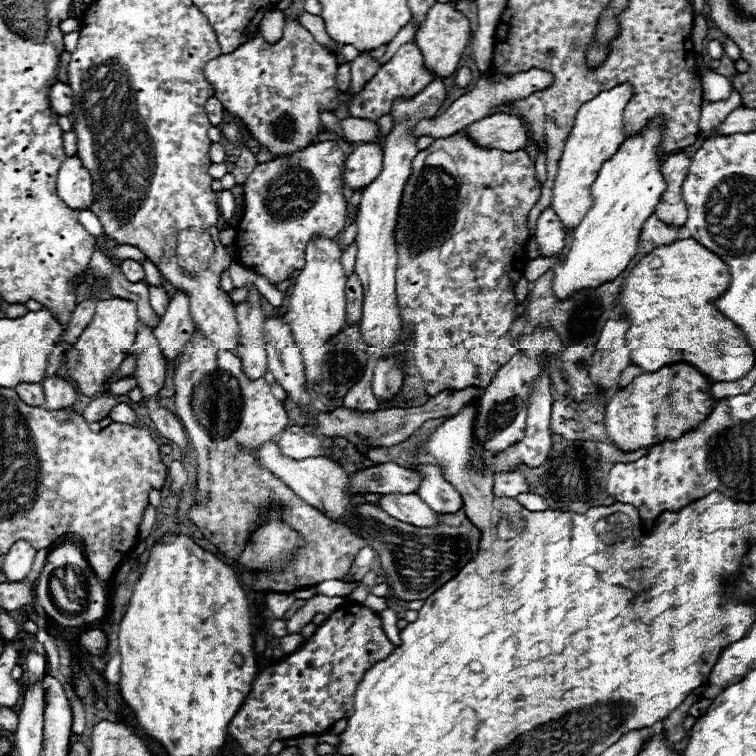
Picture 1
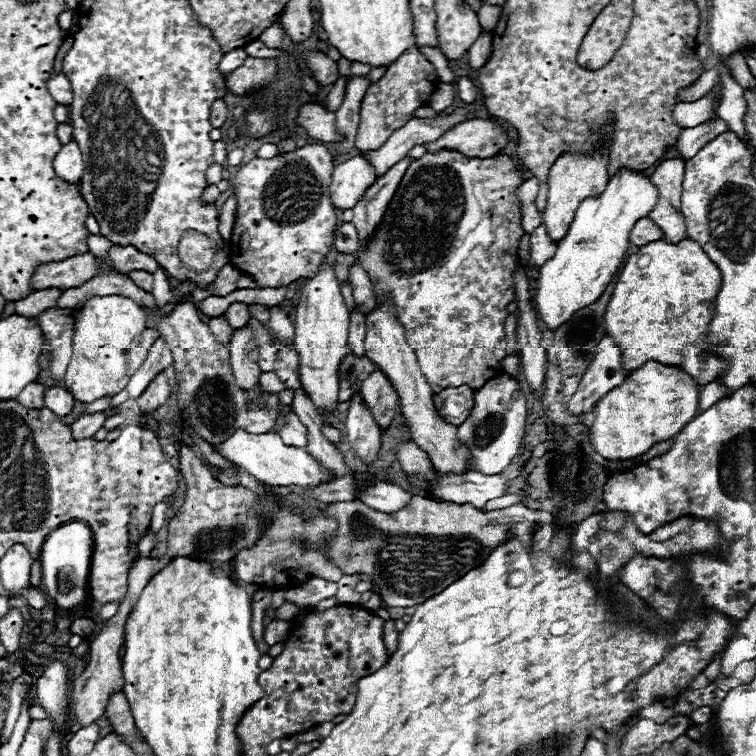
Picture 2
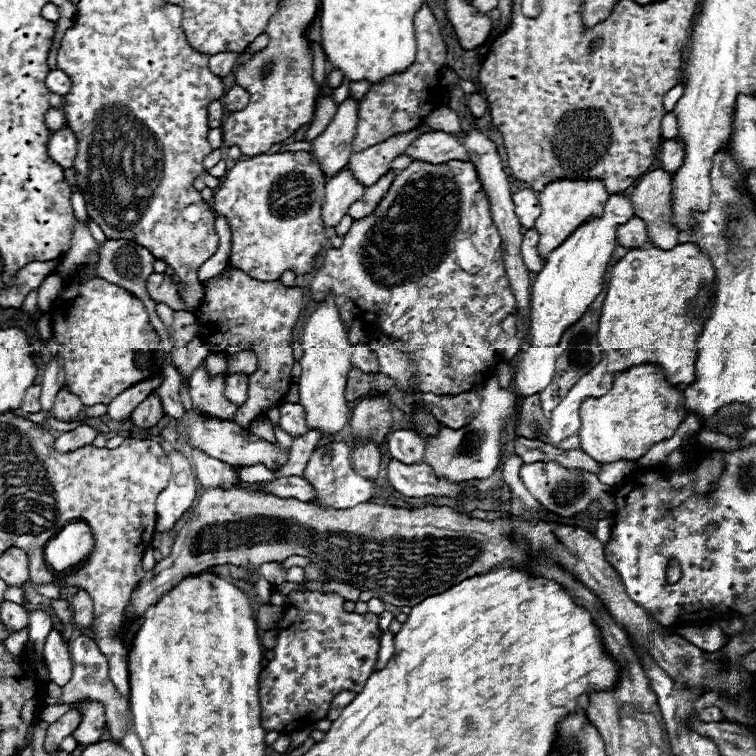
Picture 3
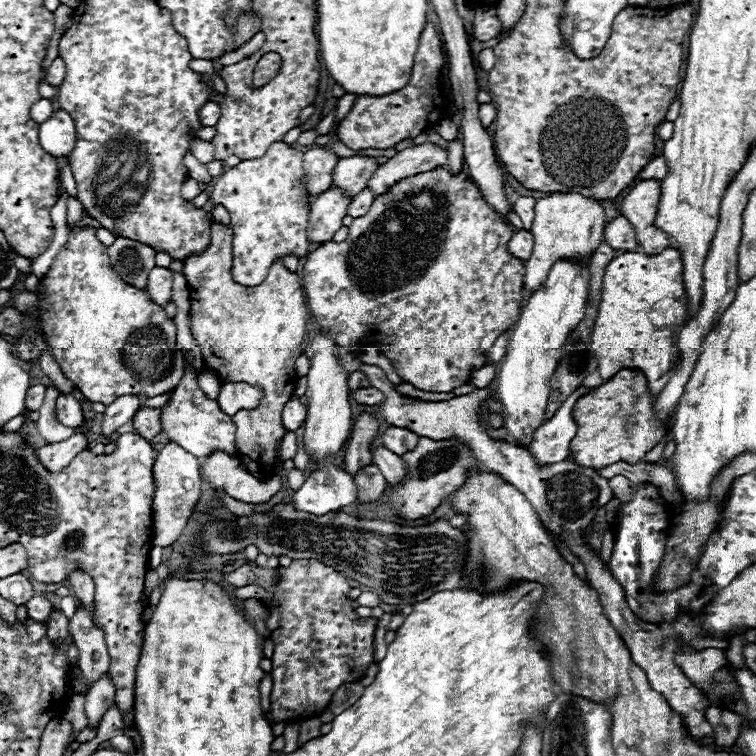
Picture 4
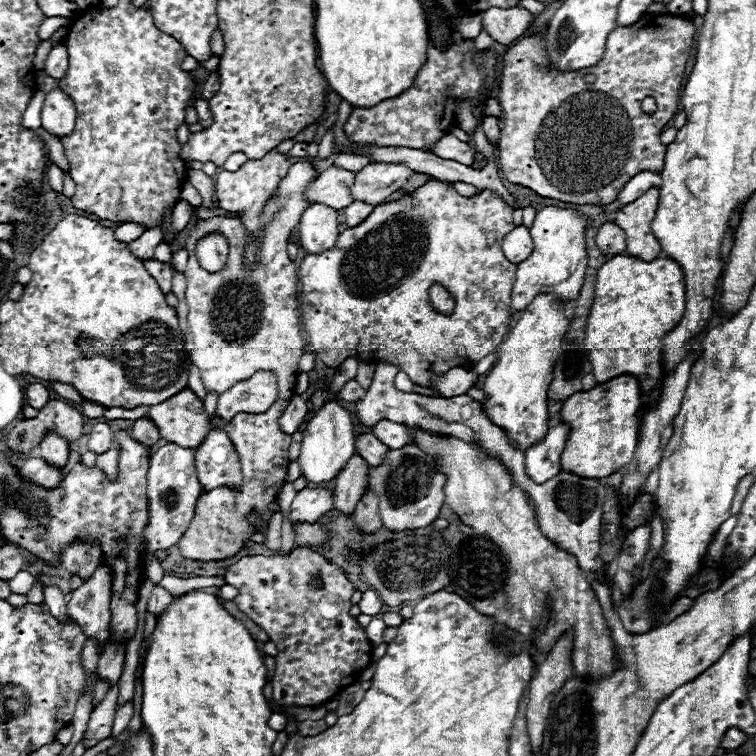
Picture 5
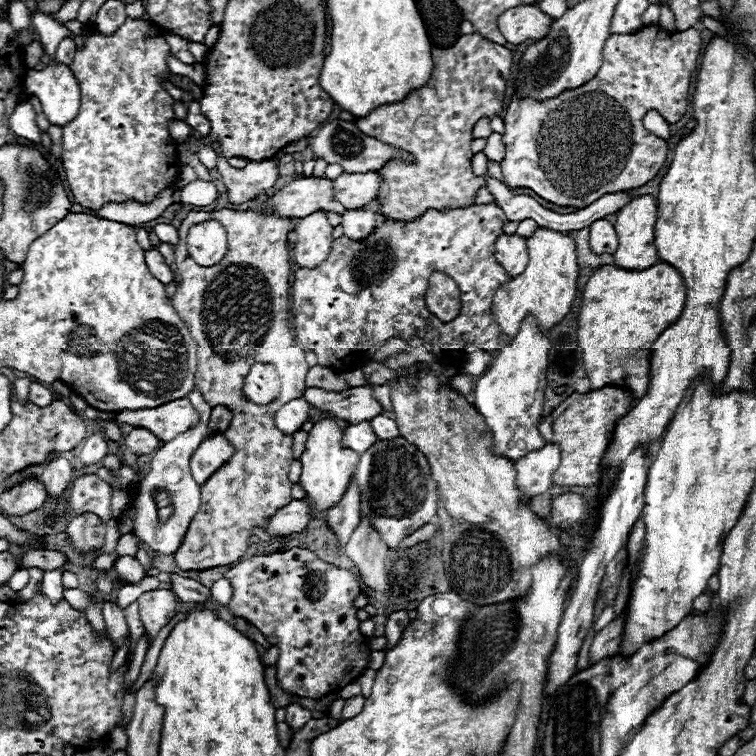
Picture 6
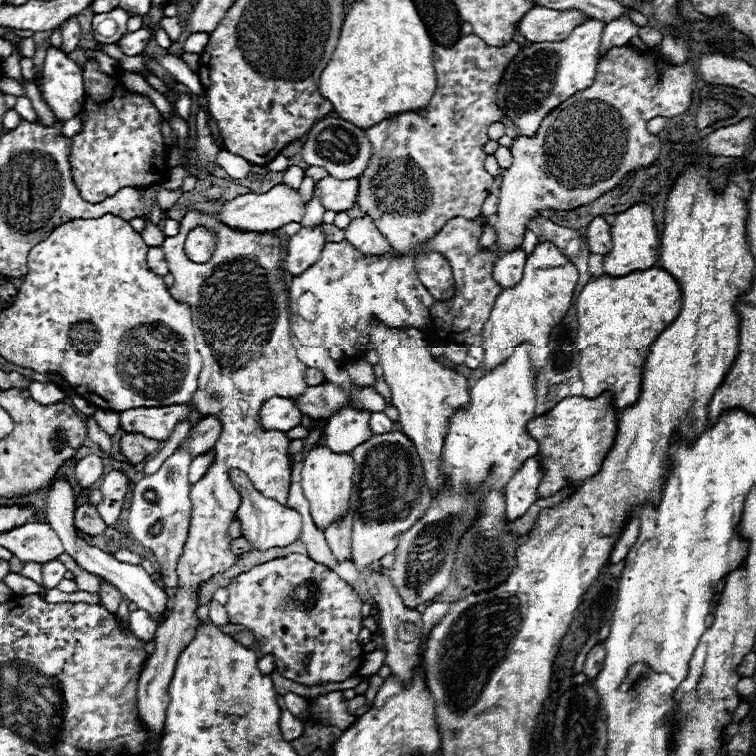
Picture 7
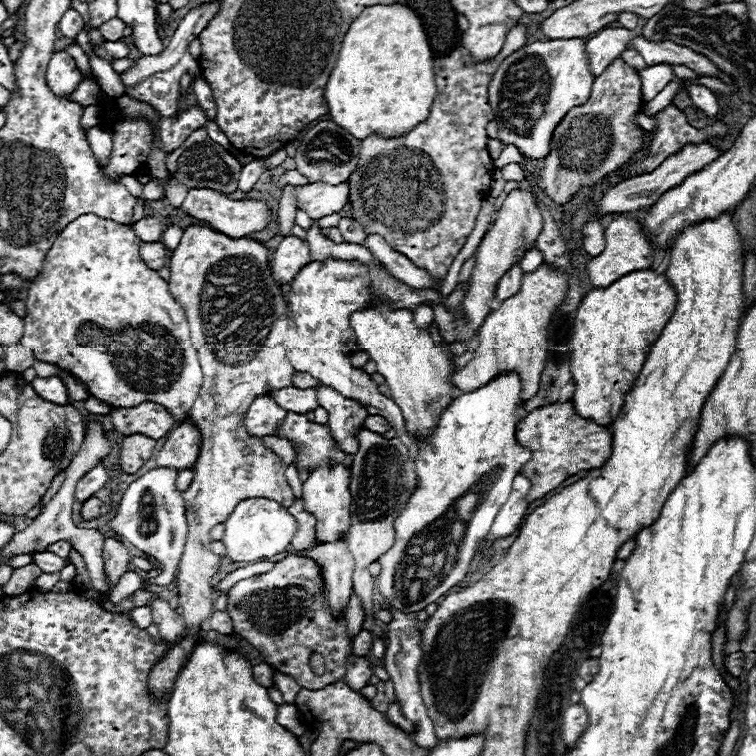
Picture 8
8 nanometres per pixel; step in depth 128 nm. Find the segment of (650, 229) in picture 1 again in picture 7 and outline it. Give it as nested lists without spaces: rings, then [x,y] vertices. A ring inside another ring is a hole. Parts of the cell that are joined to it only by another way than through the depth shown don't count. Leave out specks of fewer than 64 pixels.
[[[596,216],[586,228],[586,240],[592,254],[608,254],[612,250],[610,224],[602,216]]]

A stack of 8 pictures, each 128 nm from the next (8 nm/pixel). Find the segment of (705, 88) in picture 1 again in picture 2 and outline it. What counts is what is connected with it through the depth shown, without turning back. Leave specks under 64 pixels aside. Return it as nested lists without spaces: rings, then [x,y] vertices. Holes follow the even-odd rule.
[[[702,96],[696,102],[680,104],[674,110],[674,120],[684,128],[694,128],[706,122],[714,114],[714,100],[710,96]]]

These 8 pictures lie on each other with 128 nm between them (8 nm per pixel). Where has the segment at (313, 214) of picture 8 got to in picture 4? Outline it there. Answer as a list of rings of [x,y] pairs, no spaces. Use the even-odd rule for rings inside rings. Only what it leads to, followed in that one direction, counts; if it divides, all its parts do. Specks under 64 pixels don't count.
[[[424,142],[420,146],[406,148],[406,150],[398,152],[396,156],[392,156],[386,164],[382,164],[372,174],[372,178],[368,180],[368,188],[376,196],[380,196],[398,180],[412,176],[412,174],[428,172],[436,166],[444,166],[446,160],[448,160],[448,152],[432,142]]]

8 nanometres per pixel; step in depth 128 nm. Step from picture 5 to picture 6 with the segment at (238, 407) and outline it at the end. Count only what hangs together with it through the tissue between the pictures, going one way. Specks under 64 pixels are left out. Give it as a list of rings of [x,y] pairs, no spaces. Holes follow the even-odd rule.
[[[256,362],[250,370],[250,374],[246,376],[242,390],[244,390],[246,398],[250,398],[250,402],[270,404],[278,396],[278,390],[280,390],[276,368],[270,364]],[[216,406],[212,408],[212,414],[210,414],[210,424],[208,424],[208,432],[212,430],[220,430],[224,432],[228,428],[232,420],[232,412],[226,408],[226,406]]]

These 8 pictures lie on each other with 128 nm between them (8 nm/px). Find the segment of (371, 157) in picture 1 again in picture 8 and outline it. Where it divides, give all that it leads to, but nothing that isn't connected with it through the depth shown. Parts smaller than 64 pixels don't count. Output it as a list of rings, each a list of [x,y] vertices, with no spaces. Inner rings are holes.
[[[286,236],[270,258],[272,276],[280,286],[288,284],[310,260],[310,244],[298,236]]]

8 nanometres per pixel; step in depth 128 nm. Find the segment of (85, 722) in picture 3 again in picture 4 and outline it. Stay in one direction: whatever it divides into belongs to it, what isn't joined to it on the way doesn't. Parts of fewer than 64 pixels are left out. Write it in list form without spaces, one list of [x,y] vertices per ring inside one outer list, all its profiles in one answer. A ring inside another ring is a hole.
[[[106,674],[92,686],[92,692],[86,696],[84,712],[88,718],[88,726],[98,728],[102,716],[110,710],[112,704],[114,704],[114,684],[110,680],[110,674]]]

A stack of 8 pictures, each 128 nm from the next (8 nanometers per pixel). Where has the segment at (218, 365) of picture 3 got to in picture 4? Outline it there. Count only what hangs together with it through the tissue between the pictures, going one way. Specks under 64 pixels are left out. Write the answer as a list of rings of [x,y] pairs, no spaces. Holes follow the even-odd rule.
[[[210,370],[200,372],[198,384],[200,384],[200,388],[204,390],[204,394],[206,394],[210,400],[216,400],[216,396],[218,396],[218,392],[220,392],[220,388],[222,388],[222,380],[220,380],[214,372],[210,372]]]

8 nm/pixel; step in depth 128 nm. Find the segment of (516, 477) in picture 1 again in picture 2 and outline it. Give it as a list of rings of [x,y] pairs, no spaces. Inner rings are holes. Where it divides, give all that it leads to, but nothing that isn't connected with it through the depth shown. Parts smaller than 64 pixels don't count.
[[[472,472],[466,476],[438,474],[438,480],[440,480],[438,496],[446,502],[472,504],[476,508],[482,508],[488,500],[506,494],[506,478],[502,474],[492,476],[480,472]]]

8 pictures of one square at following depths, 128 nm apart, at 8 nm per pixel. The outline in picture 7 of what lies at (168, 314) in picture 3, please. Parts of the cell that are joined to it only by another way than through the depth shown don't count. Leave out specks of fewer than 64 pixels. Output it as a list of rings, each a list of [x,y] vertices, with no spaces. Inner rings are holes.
[[[188,406],[132,408],[120,412],[120,430],[138,432],[154,440],[168,440],[176,424],[188,418]]]

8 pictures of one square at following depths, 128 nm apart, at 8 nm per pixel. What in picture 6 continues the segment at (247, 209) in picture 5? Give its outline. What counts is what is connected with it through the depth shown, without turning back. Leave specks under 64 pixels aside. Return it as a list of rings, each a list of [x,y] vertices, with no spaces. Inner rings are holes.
[[[218,156],[216,170],[220,174],[222,184],[226,186],[226,194],[232,204],[256,200],[266,190],[270,190],[278,180],[278,160],[274,158],[248,162],[246,168],[236,170],[226,162],[226,158]]]

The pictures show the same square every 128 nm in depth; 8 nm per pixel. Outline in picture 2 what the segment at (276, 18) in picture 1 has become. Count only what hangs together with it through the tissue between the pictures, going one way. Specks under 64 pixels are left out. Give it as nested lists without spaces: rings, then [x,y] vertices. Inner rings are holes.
[[[274,22],[272,26],[268,26],[268,28],[258,36],[258,40],[260,40],[264,46],[268,46],[268,48],[280,48],[282,42],[284,42],[284,30],[282,30],[282,26],[280,26],[278,22]]]

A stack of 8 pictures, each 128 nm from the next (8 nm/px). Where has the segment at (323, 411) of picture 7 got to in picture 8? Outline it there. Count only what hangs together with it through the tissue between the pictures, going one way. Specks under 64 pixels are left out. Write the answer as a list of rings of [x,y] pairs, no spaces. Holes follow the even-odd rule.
[[[294,386],[282,388],[282,390],[274,390],[272,398],[276,400],[276,404],[288,412],[294,414],[306,414],[310,410],[318,408],[318,396],[316,396],[316,388],[306,388],[306,390],[298,390]]]

